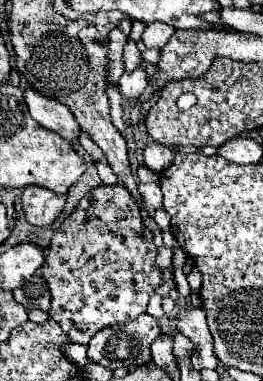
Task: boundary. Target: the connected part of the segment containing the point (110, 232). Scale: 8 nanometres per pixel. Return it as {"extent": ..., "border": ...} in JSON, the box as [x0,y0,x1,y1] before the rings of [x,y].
{"extent":[42,184,162,344],"border":[[[122,184],[98,186],[90,190],[74,208],[74,212],[56,230],[48,248],[42,276],[52,292],[50,316],[72,338],[72,342],[88,344],[90,338],[104,326],[126,324],[146,312],[148,300],[162,286],[162,268],[156,266],[158,248],[152,242],[152,234],[146,230],[138,202]]]}

